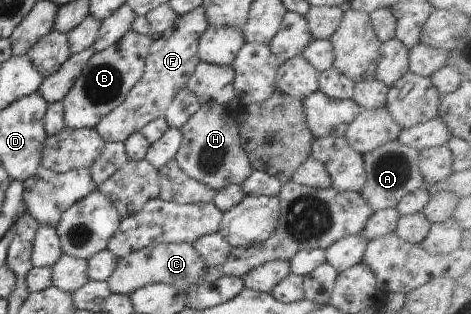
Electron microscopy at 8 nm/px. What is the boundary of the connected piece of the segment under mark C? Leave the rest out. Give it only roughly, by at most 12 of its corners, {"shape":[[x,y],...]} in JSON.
{"shape":[[191,243],[133,251],[107,279],[112,294],[164,283],[178,291],[206,273]]}

